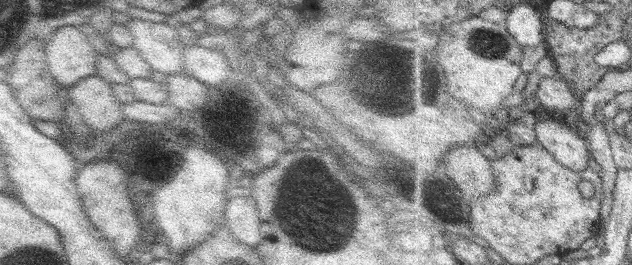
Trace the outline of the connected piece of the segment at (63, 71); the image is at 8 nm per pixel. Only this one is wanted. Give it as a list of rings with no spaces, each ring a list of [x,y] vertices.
[[[80,26],[60,27],[46,42],[45,59],[53,77],[67,89],[72,88],[78,81],[97,73],[97,60],[102,48],[96,48],[91,43],[91,37],[81,31]]]

